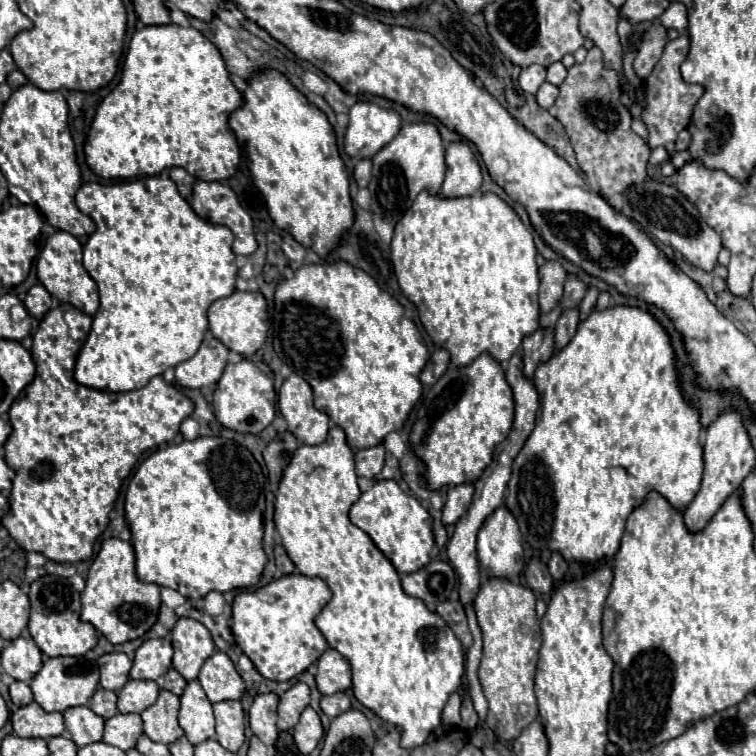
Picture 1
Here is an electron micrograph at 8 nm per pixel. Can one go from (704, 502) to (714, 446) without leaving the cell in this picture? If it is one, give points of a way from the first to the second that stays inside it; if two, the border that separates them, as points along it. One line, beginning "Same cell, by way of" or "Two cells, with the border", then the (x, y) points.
Same cell, by way of (714, 475)

